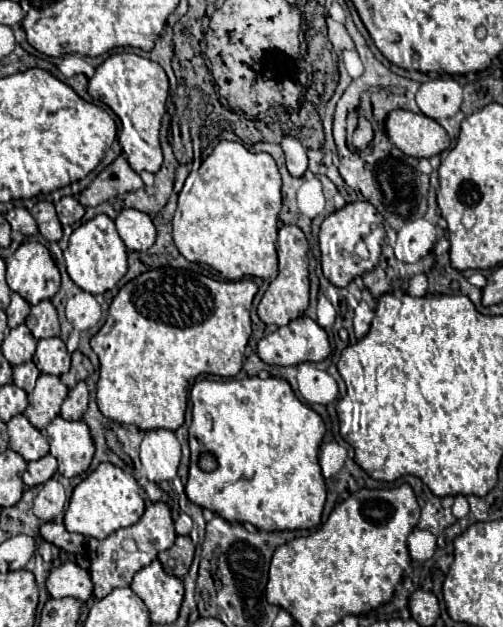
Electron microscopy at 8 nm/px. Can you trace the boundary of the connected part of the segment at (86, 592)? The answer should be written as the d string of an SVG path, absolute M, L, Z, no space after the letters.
M64 563L50 571L46 579L46 589L50 597L74 597L78 601L88 601L92 595L92 579L86 569L80 569L76 563Z

